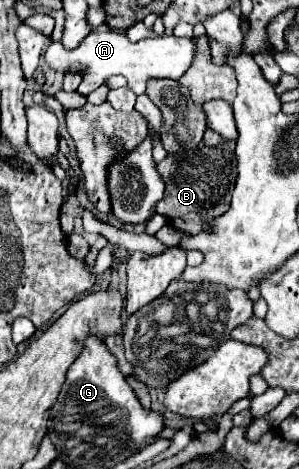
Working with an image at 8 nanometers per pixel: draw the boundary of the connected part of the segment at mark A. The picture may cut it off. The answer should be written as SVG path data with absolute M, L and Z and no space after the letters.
M101 28L101 30L89 32L83 38L83 42L73 50L65 48L61 42L51 42L43 54L43 60L55 72L79 74L83 78L79 86L79 94L83 96L97 90L107 78L119 76L119 74L127 78L127 86L135 94L143 94L145 84L151 78L179 80L183 76L183 72L193 62L193 42L191 38L177 38L177 36L157 36L157 38L145 38L139 42L131 42L127 34L121 30Z

